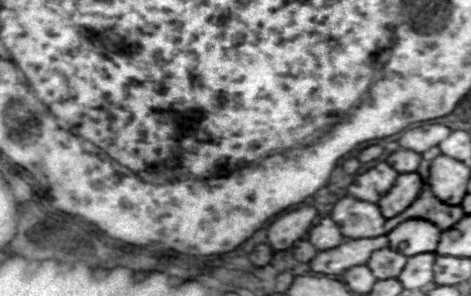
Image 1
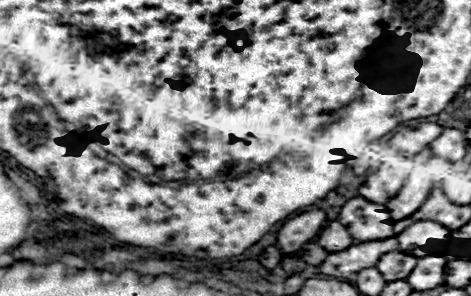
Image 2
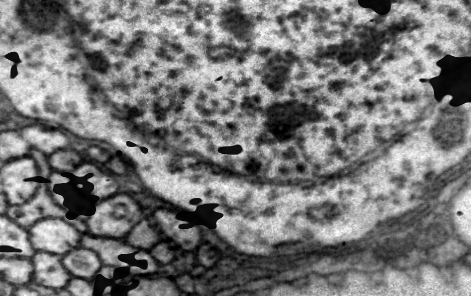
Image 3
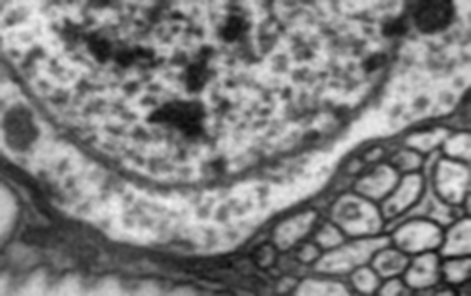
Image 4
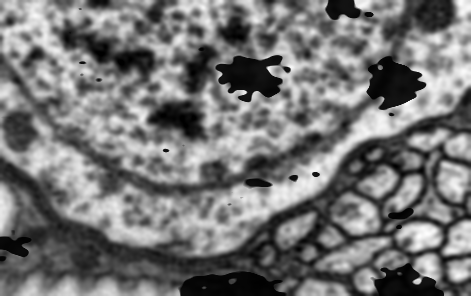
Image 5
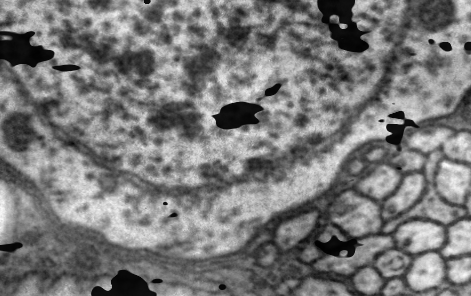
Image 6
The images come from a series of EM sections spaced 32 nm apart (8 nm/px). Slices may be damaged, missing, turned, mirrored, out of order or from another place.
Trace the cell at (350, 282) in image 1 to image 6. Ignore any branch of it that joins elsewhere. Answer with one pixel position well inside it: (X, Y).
(367, 282)

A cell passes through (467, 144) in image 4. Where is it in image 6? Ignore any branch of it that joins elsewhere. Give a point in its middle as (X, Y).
(462, 147)

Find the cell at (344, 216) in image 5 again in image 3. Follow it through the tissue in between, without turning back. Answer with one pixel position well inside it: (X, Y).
(114, 218)

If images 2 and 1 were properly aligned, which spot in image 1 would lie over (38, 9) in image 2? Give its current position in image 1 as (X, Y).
(47, 11)

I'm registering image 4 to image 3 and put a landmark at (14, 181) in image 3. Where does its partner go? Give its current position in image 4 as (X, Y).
(456, 181)

